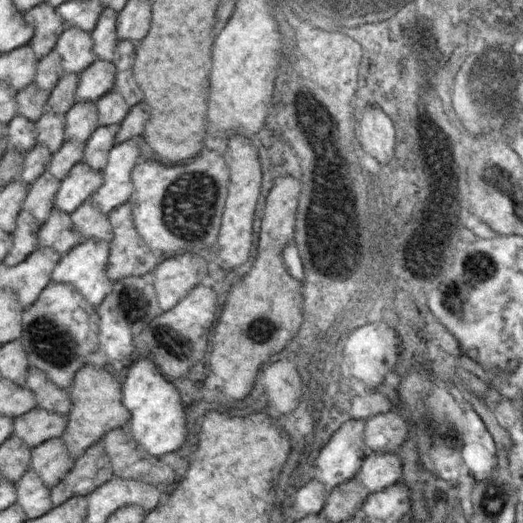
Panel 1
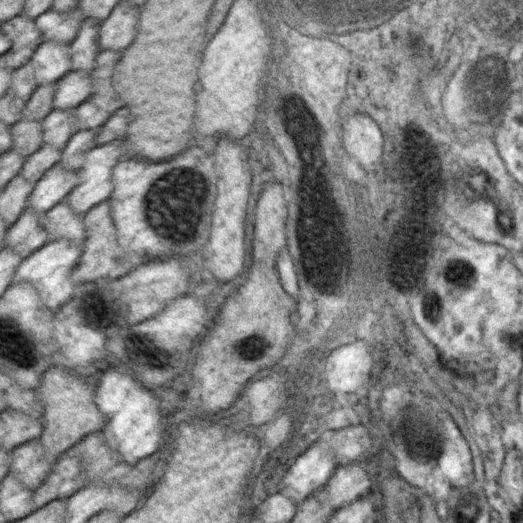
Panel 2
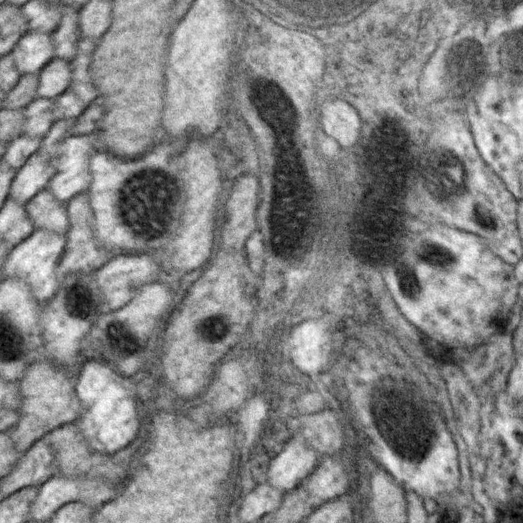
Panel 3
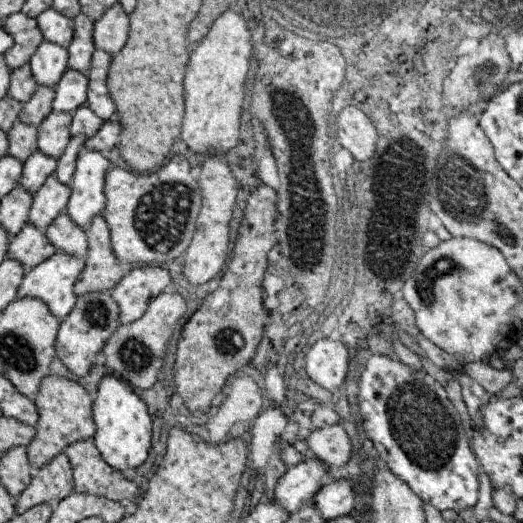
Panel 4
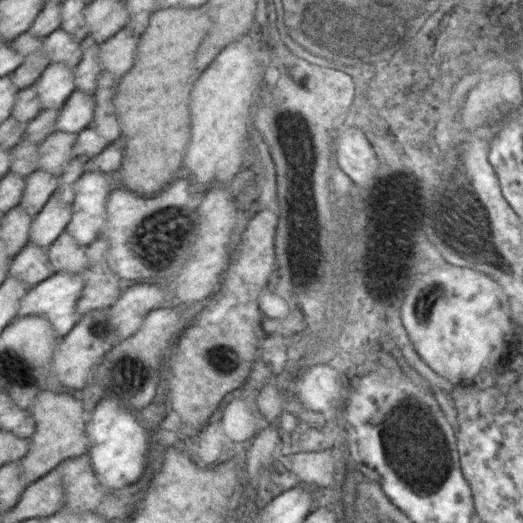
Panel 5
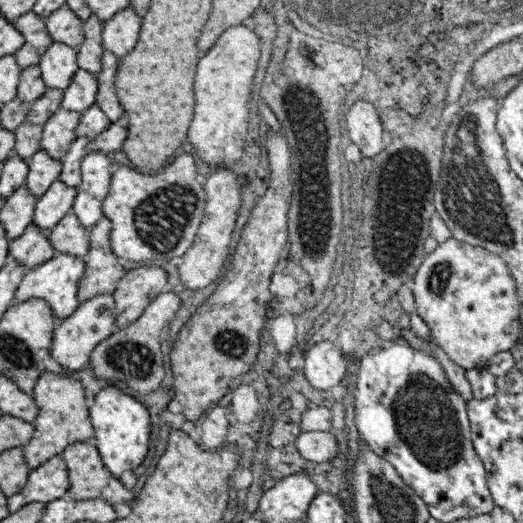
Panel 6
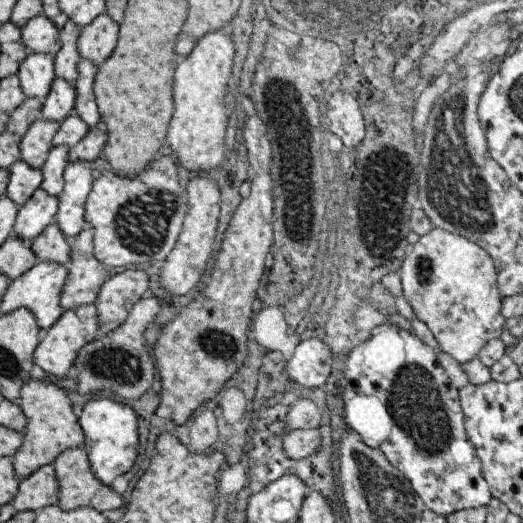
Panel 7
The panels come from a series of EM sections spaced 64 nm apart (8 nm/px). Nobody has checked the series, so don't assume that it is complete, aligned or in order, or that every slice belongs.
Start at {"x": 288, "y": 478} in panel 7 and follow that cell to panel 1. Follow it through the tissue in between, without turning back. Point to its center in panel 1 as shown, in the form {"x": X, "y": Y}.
{"x": 341, "y": 458}

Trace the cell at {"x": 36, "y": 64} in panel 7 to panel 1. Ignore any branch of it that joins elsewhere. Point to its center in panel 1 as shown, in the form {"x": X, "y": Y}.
{"x": 76, "y": 46}

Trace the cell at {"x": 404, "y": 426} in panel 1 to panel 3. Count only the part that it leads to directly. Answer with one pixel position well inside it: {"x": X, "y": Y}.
{"x": 323, "y": 433}

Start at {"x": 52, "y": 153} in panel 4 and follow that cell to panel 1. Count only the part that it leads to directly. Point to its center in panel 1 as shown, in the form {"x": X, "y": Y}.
{"x": 81, "y": 120}

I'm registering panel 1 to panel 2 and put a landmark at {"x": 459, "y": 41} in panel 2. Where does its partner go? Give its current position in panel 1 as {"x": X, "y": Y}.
{"x": 463, "y": 32}

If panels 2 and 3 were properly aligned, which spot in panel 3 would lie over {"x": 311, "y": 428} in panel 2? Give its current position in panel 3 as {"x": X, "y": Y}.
{"x": 291, "y": 412}

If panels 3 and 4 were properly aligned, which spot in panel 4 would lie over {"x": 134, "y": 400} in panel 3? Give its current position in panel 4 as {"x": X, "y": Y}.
{"x": 153, "y": 412}

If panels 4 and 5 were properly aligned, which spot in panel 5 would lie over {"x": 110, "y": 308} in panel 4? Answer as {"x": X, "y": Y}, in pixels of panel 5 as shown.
{"x": 113, "y": 322}

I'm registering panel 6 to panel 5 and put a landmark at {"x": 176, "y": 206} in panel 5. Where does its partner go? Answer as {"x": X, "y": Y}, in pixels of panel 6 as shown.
{"x": 185, "y": 182}

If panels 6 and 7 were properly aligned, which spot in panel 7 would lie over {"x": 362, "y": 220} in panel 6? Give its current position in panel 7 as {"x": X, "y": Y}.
{"x": 348, "y": 216}

